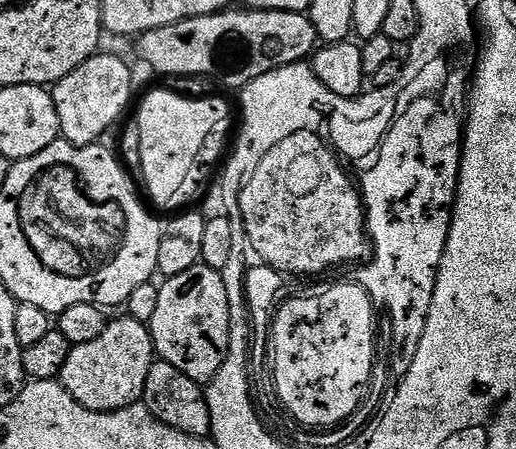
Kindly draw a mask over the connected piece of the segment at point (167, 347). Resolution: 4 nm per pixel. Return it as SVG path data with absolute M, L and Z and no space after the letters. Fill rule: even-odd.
M200 263L189 267L189 271L181 271L181 275L166 278L159 285L157 312L153 314L149 328L158 360L177 367L177 371L189 375L189 379L210 383L221 371L229 351L229 295L225 291L222 272Z

